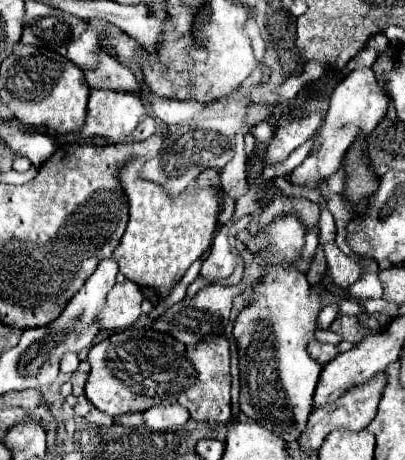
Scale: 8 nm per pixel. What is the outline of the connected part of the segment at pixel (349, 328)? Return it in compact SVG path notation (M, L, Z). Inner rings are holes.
M343 316L343 318L335 318L331 328L333 332L339 332L343 336L343 340L349 340L349 342L361 342L367 334L371 334L371 330L365 330L359 326L359 320L357 316Z

